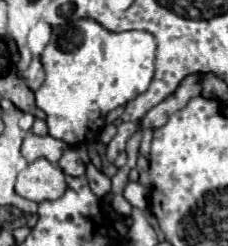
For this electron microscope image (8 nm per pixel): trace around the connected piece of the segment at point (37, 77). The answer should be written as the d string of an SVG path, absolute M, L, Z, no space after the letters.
M33 59L31 65L29 65L29 69L25 71L25 83L27 83L27 87L29 87L31 91L37 91L37 89L41 87L43 79L45 79L45 75L43 75L43 67L41 67L39 59Z

